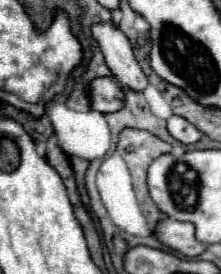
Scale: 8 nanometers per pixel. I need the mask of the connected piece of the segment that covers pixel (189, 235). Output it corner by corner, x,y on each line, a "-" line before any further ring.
163,218
155,230
155,236
169,246
171,250
179,252
185,258
195,258
205,252
205,244
197,242
195,226
191,222
177,222
171,218

